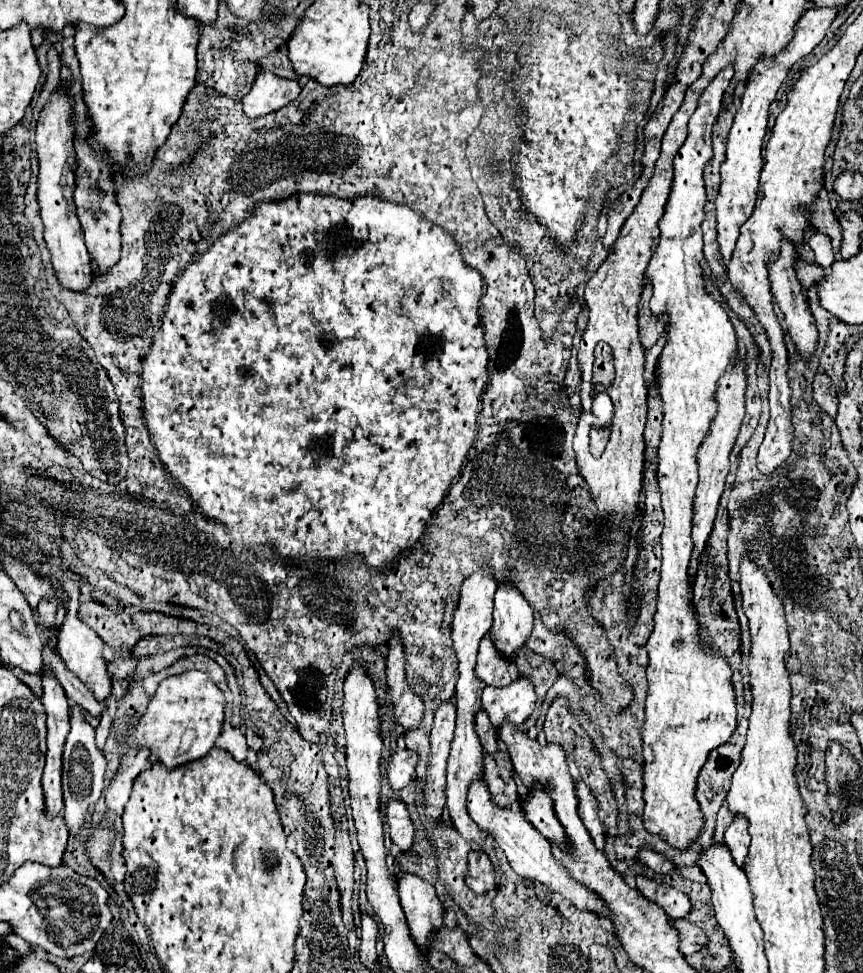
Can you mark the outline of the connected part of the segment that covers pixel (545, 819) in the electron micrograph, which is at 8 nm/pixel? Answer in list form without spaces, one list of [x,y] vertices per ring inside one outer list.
[[[535,788],[529,792],[525,804],[523,804],[523,812],[527,816],[527,820],[549,840],[559,844],[561,848],[567,846],[565,840],[565,832],[563,826],[557,822],[557,816],[553,816],[553,804],[549,800],[549,796],[545,792],[541,792],[541,788]]]

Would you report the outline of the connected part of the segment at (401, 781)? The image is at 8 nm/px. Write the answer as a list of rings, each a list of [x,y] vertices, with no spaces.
[[[407,748],[393,752],[391,758],[389,758],[389,764],[385,768],[387,784],[393,790],[405,788],[411,782],[411,778],[415,776],[415,764],[417,764],[417,754],[415,752],[411,752]]]

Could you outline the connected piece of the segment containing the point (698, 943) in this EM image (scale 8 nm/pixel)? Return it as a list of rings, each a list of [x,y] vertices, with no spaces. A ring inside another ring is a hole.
[[[685,918],[683,920],[673,920],[671,926],[679,934],[679,950],[685,956],[691,956],[693,952],[699,952],[709,942],[709,938],[705,936],[705,932],[699,926],[687,922]]]

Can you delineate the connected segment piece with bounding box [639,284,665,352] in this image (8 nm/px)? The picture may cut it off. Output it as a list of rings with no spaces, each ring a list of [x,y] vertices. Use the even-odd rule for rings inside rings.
[[[649,284],[643,288],[641,296],[643,298],[639,302],[639,332],[641,332],[641,344],[643,344],[645,352],[649,352],[655,346],[655,342],[659,340],[665,322],[659,322],[659,318],[653,318],[649,312],[649,296],[651,296]]]

